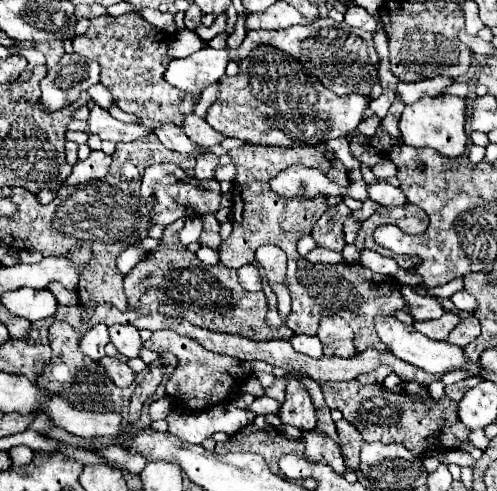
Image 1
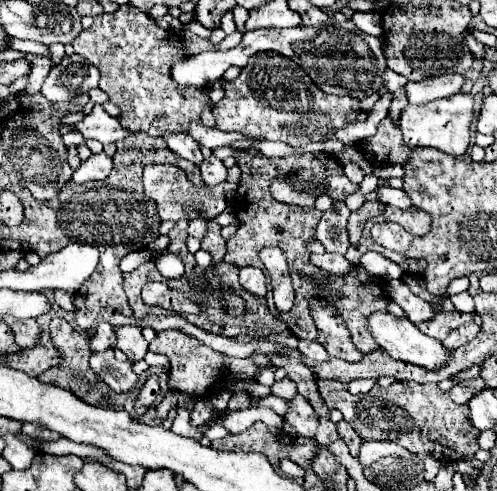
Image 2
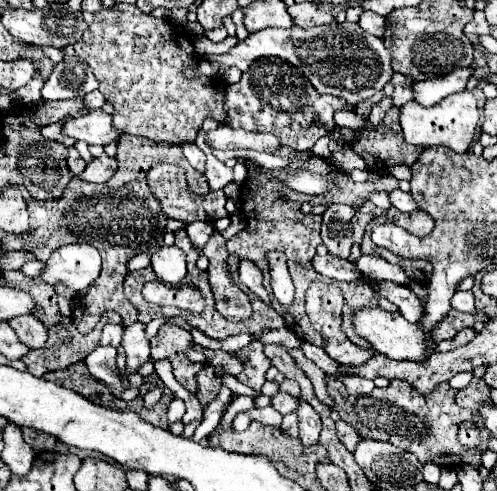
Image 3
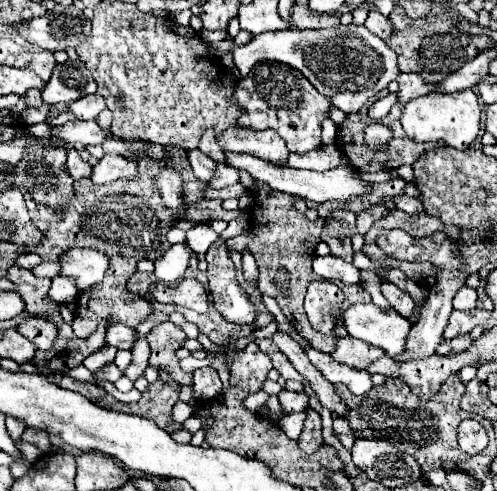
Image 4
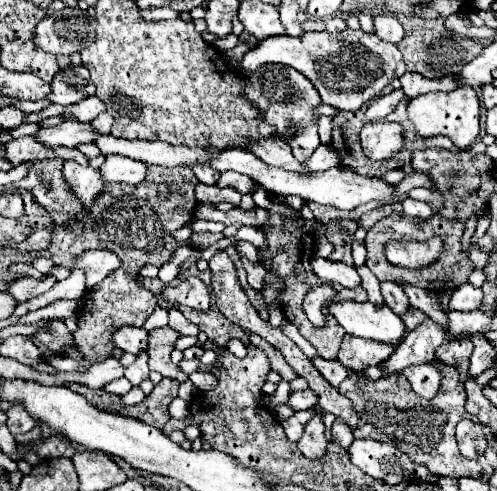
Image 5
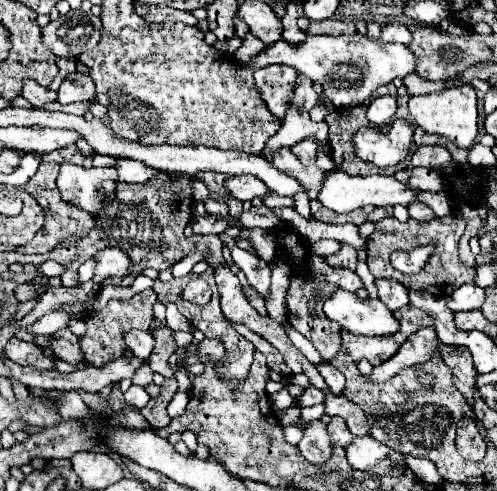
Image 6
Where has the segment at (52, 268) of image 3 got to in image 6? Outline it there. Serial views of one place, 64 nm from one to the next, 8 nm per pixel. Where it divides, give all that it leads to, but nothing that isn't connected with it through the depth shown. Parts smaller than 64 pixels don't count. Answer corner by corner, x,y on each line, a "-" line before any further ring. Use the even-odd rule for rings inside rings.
104,248
96,256
96,268
94,268
94,284
102,284
106,276
124,276
130,274
130,258
120,252
120,248

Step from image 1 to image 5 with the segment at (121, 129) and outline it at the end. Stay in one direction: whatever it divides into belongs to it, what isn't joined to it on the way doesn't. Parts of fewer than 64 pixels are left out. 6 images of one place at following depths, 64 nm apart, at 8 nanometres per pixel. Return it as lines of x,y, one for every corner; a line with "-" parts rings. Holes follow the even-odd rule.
68,120
60,126
54,128
42,128
36,138
38,142
44,142
48,146
80,146
86,142
94,142
98,132
94,130
92,124
84,124
78,120

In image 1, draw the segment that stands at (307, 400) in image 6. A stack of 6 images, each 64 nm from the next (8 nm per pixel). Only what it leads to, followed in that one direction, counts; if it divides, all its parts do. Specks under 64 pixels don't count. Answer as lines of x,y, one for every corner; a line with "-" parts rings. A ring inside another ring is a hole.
262,396
262,398
256,398
256,400
248,406
248,410
252,410
256,416
266,416
266,414
272,414
272,412
280,410
280,404
274,402
272,398

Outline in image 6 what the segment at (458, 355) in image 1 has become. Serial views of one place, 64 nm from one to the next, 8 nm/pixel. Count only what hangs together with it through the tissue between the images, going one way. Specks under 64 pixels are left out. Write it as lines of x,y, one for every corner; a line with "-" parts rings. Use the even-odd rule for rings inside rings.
336,290
324,302
324,314
358,336
392,336
400,328
382,300
360,300
346,290

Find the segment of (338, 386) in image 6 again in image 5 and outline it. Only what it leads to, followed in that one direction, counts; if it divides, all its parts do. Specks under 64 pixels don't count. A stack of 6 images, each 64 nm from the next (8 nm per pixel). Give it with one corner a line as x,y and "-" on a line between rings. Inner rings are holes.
316,356
316,358
312,358
312,364
322,372
322,376
324,376
334,388
338,388
340,382
350,376
350,370
344,368
338,360
324,360
322,356

